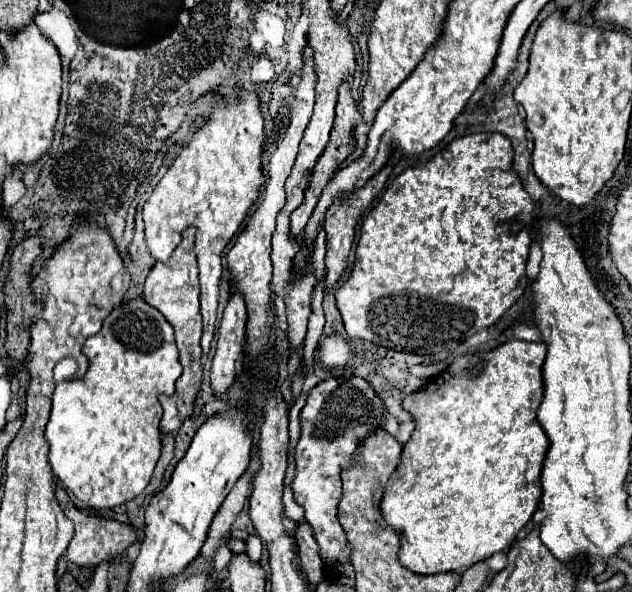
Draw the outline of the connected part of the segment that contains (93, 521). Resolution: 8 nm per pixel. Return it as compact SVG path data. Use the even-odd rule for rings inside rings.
M55 486L55 498L59 500L59 506L63 508L65 516L69 520L73 520L73 524L75 524L75 536L69 542L69 548L67 548L69 562L73 562L77 566L97 566L99 562L109 560L109 558L125 552L135 542L135 528L131 524L121 524L117 520L105 520L101 516L85 514L81 510L77 510L73 506L73 502L69 500L67 492L63 488L59 488L59 486Z

